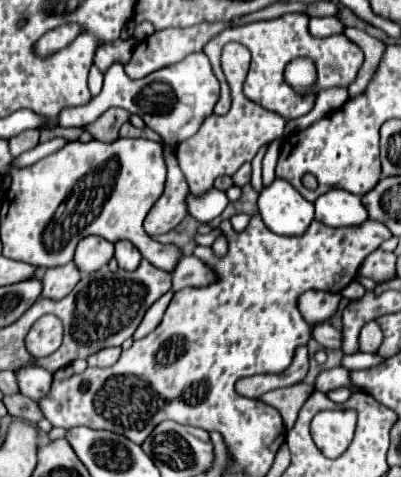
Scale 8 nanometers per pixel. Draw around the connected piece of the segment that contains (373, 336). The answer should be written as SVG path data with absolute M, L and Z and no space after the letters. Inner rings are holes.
M372 320L368 322L362 332L360 332L360 338L358 338L358 344L360 344L360 350L362 352L376 352L378 346L382 342L382 332L380 332L380 326Z

